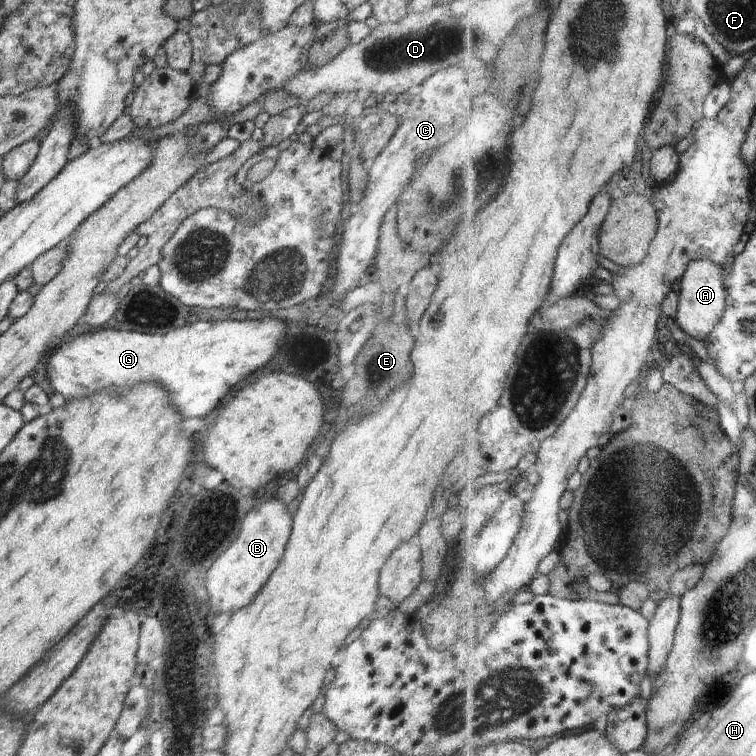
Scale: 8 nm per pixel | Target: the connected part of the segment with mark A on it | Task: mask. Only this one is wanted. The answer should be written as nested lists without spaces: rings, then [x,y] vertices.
[[[700,257],[690,263],[685,277],[681,280],[680,302],[676,316],[679,326],[690,336],[696,338],[711,336],[714,328],[721,323],[729,298],[728,276],[728,267],[718,264],[710,257]]]

